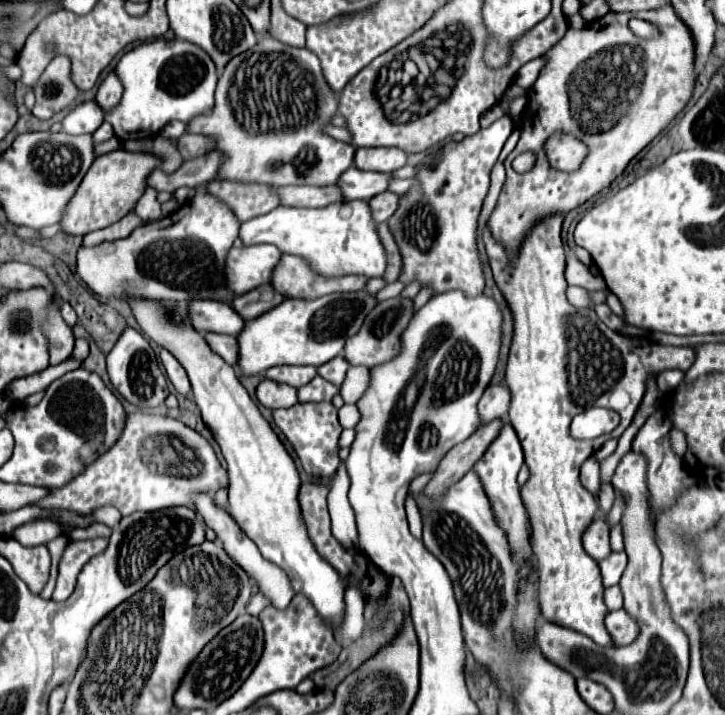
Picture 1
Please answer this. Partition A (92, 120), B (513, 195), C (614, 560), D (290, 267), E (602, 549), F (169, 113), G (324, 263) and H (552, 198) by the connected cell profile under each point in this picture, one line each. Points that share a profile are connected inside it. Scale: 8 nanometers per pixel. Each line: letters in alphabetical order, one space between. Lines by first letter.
A
B H
C
D
E
F
G

